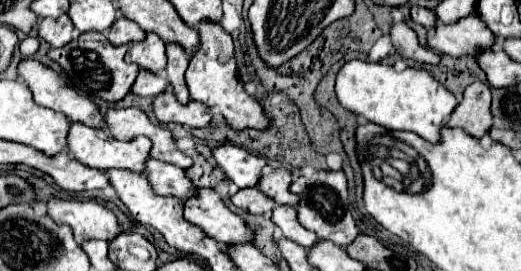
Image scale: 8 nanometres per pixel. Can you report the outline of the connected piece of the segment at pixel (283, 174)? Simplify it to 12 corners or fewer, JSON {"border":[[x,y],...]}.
{"border":[[276,168],[260,176],[258,188],[276,204],[296,206],[288,190],[290,172]]}

